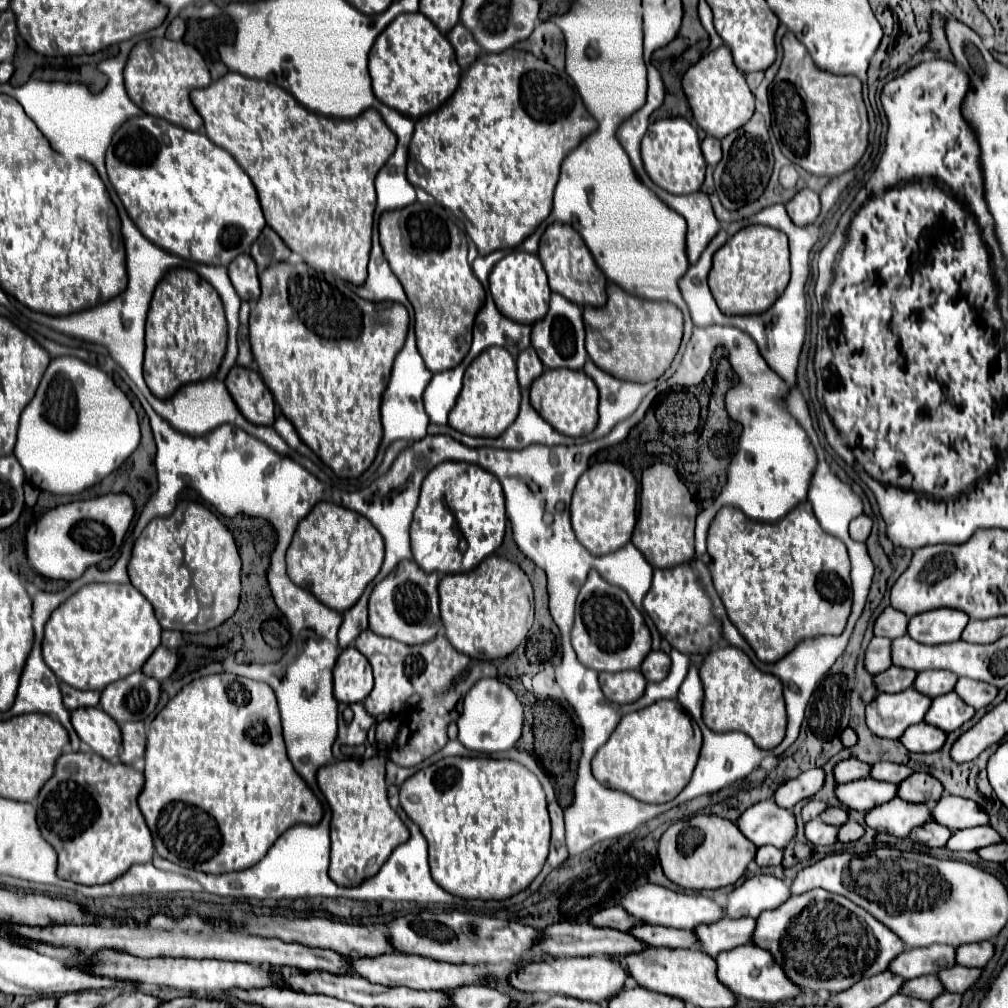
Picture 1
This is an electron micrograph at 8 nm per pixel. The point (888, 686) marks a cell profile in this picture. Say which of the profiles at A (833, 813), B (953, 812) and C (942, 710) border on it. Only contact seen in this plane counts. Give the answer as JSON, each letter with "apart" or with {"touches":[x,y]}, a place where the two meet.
{"A":"apart","B":"apart","C":"apart"}

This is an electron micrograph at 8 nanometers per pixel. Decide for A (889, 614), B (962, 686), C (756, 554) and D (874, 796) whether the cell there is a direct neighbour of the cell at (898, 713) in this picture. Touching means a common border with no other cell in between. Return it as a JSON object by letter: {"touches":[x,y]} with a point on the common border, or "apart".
{"A":"apart","B":"apart","C":"apart","D":"apart"}

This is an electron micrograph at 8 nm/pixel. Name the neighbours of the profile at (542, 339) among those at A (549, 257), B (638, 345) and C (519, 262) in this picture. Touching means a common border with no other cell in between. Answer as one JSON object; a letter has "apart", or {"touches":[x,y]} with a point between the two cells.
{"A":{"touches":[566,298]},"B":{"touches":[585,332]},"C":{"touches":[546,311]}}

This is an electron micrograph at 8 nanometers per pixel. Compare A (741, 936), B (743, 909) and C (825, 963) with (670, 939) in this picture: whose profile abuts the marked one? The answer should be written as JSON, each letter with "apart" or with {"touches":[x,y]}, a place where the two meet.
{"A":{"touches":[695,937]},"B":"apart","C":"apart"}

